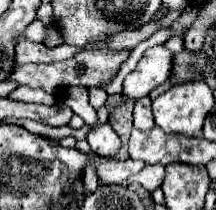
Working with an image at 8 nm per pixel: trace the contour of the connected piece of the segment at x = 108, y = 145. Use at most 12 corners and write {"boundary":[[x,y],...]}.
{"boundary":[[98,124],[86,134],[92,152],[112,158],[120,138],[110,124]]}

